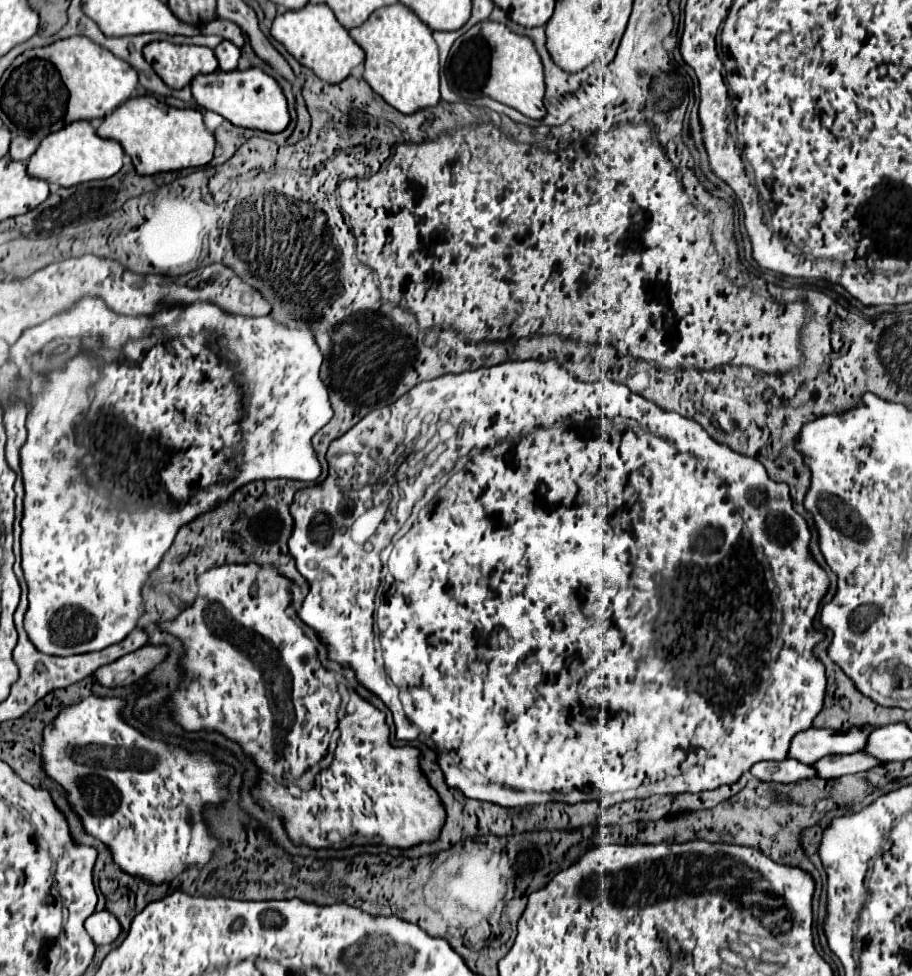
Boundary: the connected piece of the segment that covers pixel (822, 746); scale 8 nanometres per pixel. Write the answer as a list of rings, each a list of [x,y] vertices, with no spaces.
[[[810,727],[810,729],[800,731],[800,733],[794,735],[794,739],[790,743],[788,757],[798,759],[800,763],[812,765],[816,759],[822,759],[826,755],[856,753],[864,747],[872,729],[874,727],[864,727],[864,729],[840,733],[840,731]]]

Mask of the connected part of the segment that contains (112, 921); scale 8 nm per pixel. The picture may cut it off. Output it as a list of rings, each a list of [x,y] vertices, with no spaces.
[[[100,911],[100,913],[92,913],[86,923],[84,923],[88,935],[92,937],[92,941],[96,945],[110,945],[118,939],[122,927],[118,923],[118,919],[110,913],[110,911]]]

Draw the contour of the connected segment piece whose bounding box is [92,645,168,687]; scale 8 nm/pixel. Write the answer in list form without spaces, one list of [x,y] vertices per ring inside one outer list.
[[[146,645],[142,649],[136,649],[92,673],[96,683],[102,687],[126,687],[136,683],[140,677],[144,677],[148,671],[152,671],[164,657],[168,649],[166,647],[154,647]]]

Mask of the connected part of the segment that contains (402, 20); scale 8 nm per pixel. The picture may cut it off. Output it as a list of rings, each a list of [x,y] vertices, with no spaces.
[[[402,3],[380,7],[360,27],[348,31],[350,37],[364,49],[364,81],[388,105],[400,113],[414,113],[434,107],[440,101],[438,91],[438,47],[432,39],[432,29],[422,23]]]

